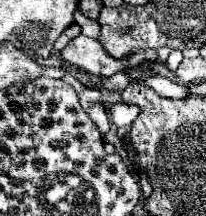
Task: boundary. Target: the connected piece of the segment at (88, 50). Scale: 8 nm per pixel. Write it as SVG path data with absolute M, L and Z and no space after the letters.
M79 34L61 50L61 58L81 70L95 74L95 76L97 74L111 76L115 72L135 68L143 60L157 60L157 50L147 48L143 52L139 50L139 52L131 54L129 58L113 58L111 54L107 54L103 50L103 46L97 40L87 38L85 34Z

